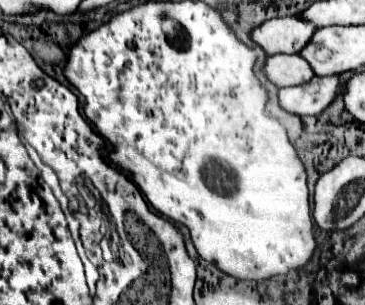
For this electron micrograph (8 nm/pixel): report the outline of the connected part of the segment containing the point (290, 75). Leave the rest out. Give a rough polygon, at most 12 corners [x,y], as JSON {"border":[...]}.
{"border":[[296,53],[268,57],[266,75],[278,87],[300,85],[314,71]]}

